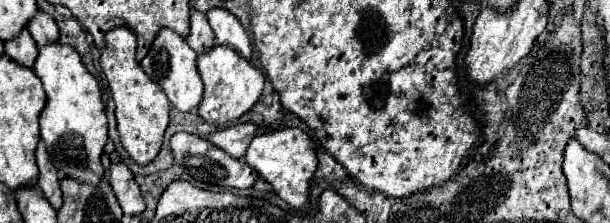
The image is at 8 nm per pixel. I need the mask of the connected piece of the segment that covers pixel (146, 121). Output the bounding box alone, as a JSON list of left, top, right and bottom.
[100,27,170,165]

